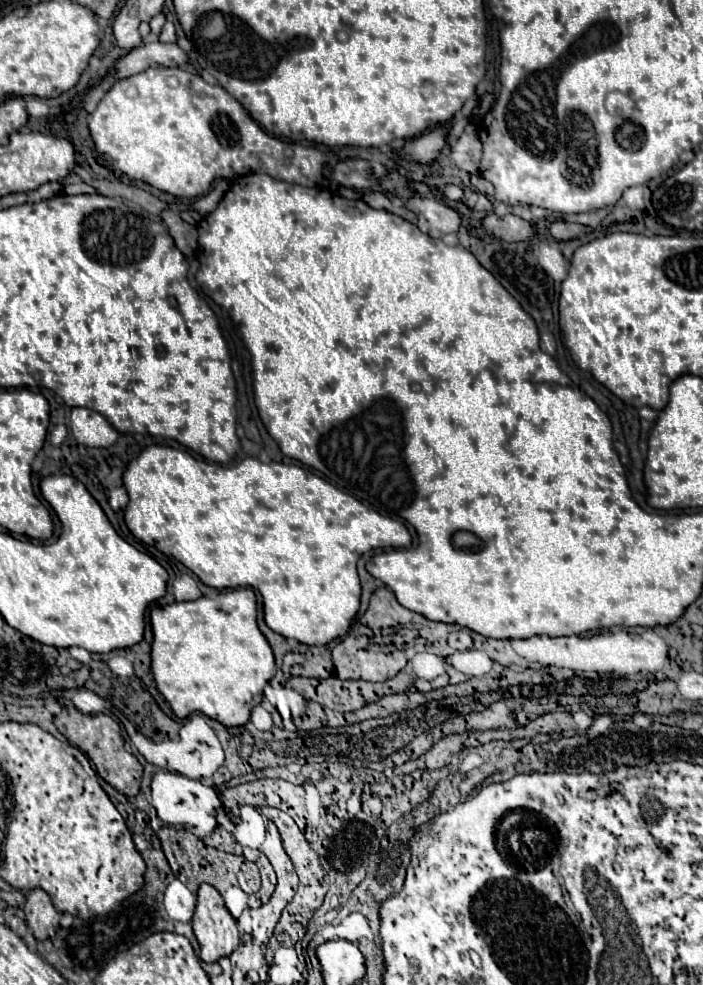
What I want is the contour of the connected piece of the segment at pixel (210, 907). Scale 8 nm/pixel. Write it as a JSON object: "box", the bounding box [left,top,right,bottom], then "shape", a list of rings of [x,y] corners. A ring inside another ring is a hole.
{"box":[192,884,240,962],"shape":[[[202,884],[198,888],[192,928],[200,944],[200,958],[204,962],[216,962],[222,956],[230,956],[238,948],[240,936],[236,920],[226,910],[218,890],[210,884]]]}

